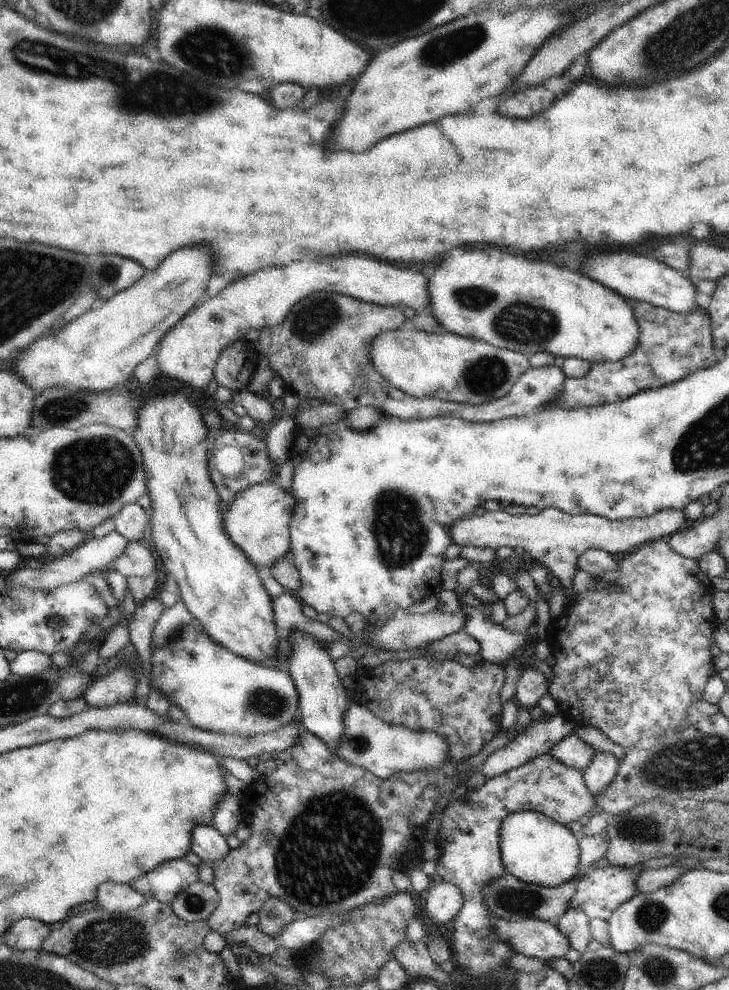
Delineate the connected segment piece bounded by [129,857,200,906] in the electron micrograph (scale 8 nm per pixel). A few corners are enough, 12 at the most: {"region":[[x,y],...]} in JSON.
{"region":[[182,857],[159,864],[129,885],[172,906],[198,881],[199,868]]}

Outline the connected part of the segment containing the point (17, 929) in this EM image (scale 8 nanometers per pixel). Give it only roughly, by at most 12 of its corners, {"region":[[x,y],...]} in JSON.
{"region":[[20,920],[4,936],[17,951],[40,951],[48,926]]}

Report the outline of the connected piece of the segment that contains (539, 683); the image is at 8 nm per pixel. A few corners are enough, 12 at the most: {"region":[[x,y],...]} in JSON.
{"region":[[528,666],[514,700],[531,709],[549,691],[547,671]]}

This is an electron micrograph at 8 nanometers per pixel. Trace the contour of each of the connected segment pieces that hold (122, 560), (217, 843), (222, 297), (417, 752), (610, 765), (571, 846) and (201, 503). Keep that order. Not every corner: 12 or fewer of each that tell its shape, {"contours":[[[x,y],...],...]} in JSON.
{"contours":[[[131,541],[112,568],[127,579],[154,571],[152,552]],[[212,824],[192,830],[191,851],[212,864],[230,847]],[[366,254],[270,266],[159,341],[164,375],[198,390],[222,350],[330,291],[424,310],[428,278]],[[355,699],[336,756],[386,780],[448,762],[446,738]],[[596,752],[583,770],[593,796],[602,794],[618,772],[614,752]],[[536,811],[500,830],[506,872],[556,888],[579,874],[577,835]],[[183,390],[142,401],[150,532],[209,638],[278,669],[281,632],[224,532]]]}

